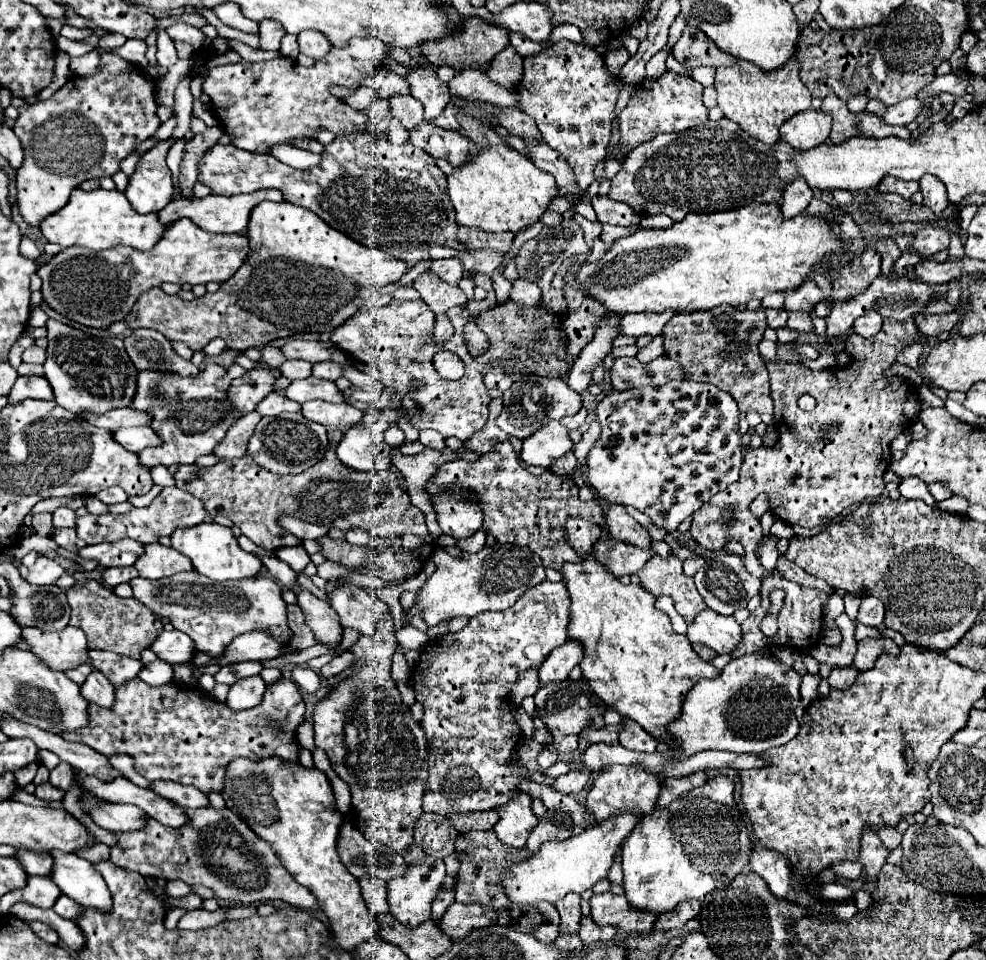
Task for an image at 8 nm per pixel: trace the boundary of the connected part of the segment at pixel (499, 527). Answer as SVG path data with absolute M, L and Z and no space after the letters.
M498 443L476 463L468 463L464 459L444 463L436 471L434 481L438 481L438 485L458 483L460 487L472 491L474 497L482 503L486 533L494 535L498 543L516 543L528 547L542 559L546 567L556 571L560 571L568 561L578 561L578 555L566 545L564 539L566 517L576 515L586 521L604 525L602 507L598 503L580 501L578 487L570 475L558 475L552 469L546 469L536 477L522 467L520 459L516 459L516 451L506 443Z

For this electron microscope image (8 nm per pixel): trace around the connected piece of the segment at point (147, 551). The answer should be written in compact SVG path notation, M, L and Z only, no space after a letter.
M150 543L150 545L144 545L144 553L138 557L134 567L138 569L140 577L162 579L180 571L190 571L192 561L172 547Z

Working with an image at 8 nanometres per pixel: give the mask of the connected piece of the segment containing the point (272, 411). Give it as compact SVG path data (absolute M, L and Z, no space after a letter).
M274 391L274 393L270 393L268 397L264 397L264 399L258 403L256 411L258 411L262 417L266 417L266 415L278 415L278 413L284 413L284 411L300 411L300 405L298 405L296 401L286 399L282 393Z

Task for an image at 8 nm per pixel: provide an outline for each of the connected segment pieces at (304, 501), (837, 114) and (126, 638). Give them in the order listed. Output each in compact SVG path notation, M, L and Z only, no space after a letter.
M334 447L326 451L320 463L298 475L270 473L248 453L238 459L220 459L212 467L180 465L174 475L176 487L198 497L208 515L228 517L242 531L242 535L266 551L296 545L296 541L288 533L282 533L276 525L278 513L294 513L294 517L300 517L302 521L314 521L326 527L338 527L342 531L350 527L366 529L370 535L370 569L366 571L376 573L378 569L378 577L384 581L408 579L420 573L424 563L430 559L434 539L426 529L422 511L416 509L410 503L408 493L398 487L398 479L402 477L400 471L378 471L376 481L374 477L374 473L354 473L352 469L346 469L338 461Z
M828 93L822 99L820 109L832 115L832 133L830 133L832 143L842 143L842 141L846 141L846 137L852 137L852 135L866 135L866 137L896 135L900 139L910 139L912 137L908 127L888 125L882 117L872 115L868 111L850 113L846 103L842 99L834 97L834 93Z
M80 581L66 591L66 597L72 609L70 625L80 627L86 633L90 649L106 649L124 657L140 659L140 653L158 635L158 629L154 625L156 615L146 605L142 605L134 597L118 597L112 589L104 587L98 581Z

